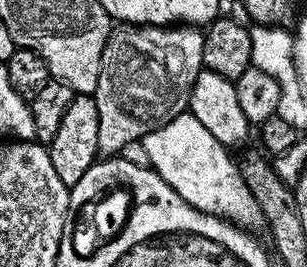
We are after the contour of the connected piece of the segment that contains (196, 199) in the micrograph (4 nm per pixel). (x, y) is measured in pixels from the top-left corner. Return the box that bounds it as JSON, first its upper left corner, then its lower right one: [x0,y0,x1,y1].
[141,111,264,231]

